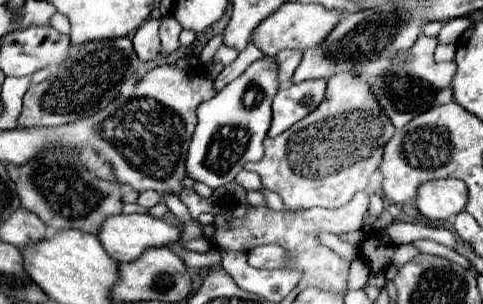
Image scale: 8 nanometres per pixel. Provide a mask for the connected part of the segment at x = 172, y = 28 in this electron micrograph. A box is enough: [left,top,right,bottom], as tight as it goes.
[160,16,182,54]

